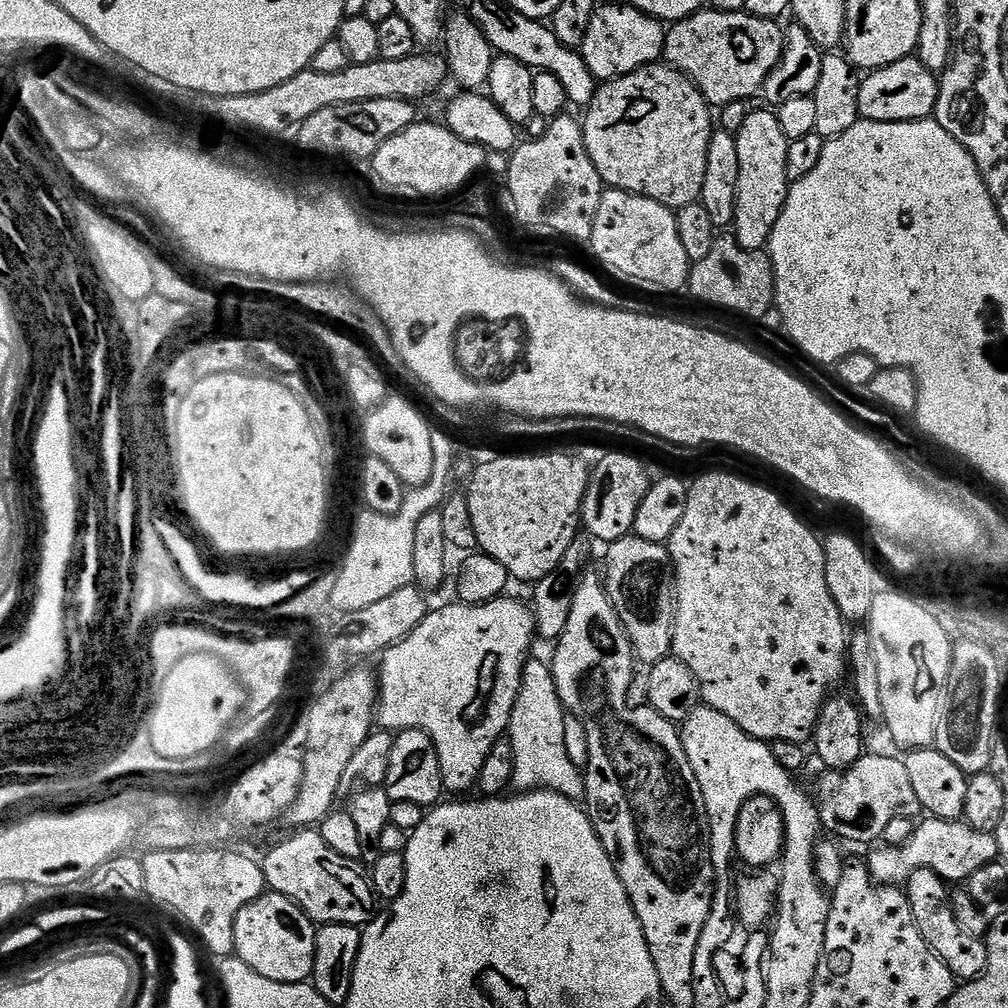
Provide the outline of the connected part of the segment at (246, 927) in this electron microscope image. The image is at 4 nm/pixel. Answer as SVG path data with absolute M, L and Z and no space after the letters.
M265 891L238 914L234 922L235 955L268 982L303 984L314 970L317 925L293 900Z

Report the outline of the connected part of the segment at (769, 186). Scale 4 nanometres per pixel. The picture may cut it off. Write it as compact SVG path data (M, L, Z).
M749 111L740 132L735 133L738 142L738 194L736 195L736 219L734 239L742 250L763 252L774 230L774 222L782 214L782 206L788 197L790 181L786 174L786 150L788 139L782 134L776 112Z

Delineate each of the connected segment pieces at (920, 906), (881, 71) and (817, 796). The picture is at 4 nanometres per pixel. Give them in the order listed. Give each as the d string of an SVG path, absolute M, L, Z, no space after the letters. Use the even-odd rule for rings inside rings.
M925 868L914 870L906 885L910 910L922 938L932 947L933 954L948 967L950 974L960 982L976 980L986 970L988 947L983 939L975 940L974 937L967 936L962 930L964 928L956 922L947 888L944 879L933 871L926 871Z
M910 55L898 62L890 62L890 66L869 71L861 79L858 110L863 119L874 122L926 120L936 111L939 93L940 82L937 73L922 66L922 62L915 55Z
M865 754L858 762L854 762L854 766L845 768L843 772L825 771L819 780L820 785L816 790L814 789L814 799L819 805L823 831L825 833L833 832L834 835L841 836L842 839L849 840L852 844L873 843L872 845L875 845L883 837L886 826L890 826L890 822L894 822L894 818L912 820L919 817L922 812L918 794L914 794L914 786L911 785L906 766L903 759L900 758L895 760L892 756Z

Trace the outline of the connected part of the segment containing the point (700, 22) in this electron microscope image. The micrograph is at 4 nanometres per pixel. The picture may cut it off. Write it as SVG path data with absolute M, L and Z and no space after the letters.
M701 10L684 20L675 21L664 34L663 59L671 67L684 73L712 106L723 106L738 101L751 101L751 96L761 91L766 78L778 66L784 49L784 28L776 20L752 16L742 12Z

